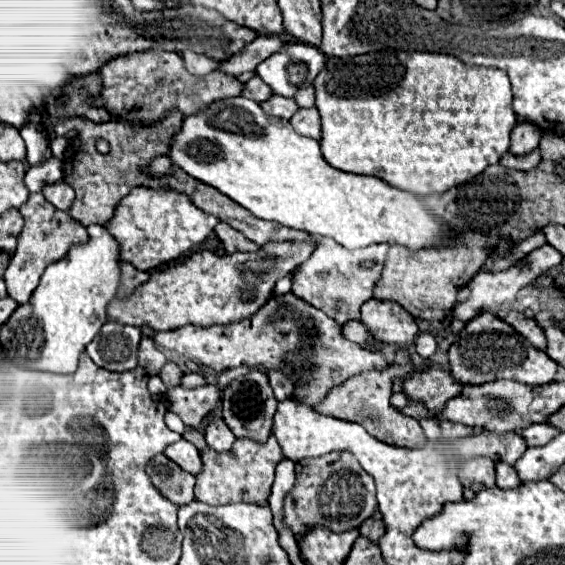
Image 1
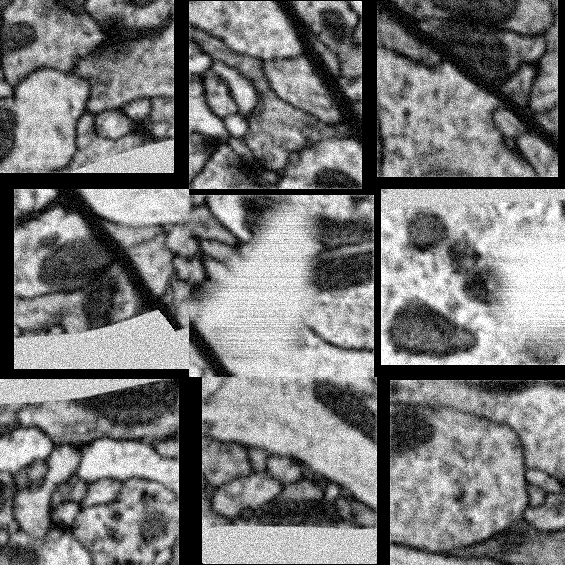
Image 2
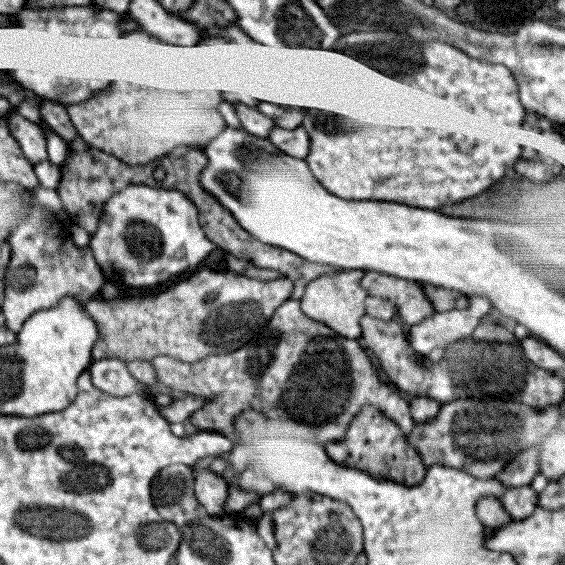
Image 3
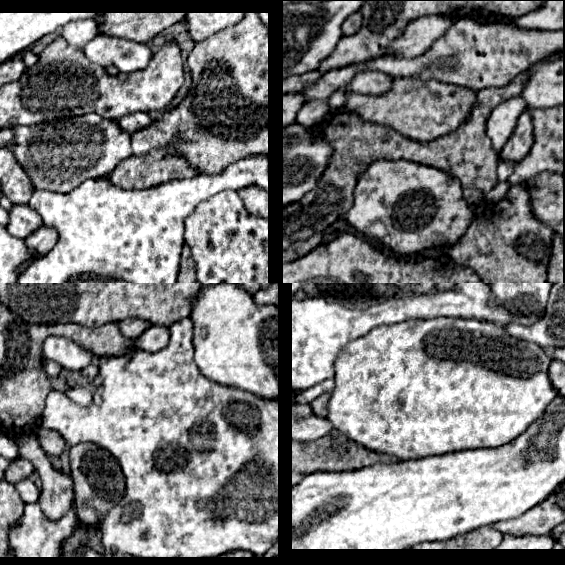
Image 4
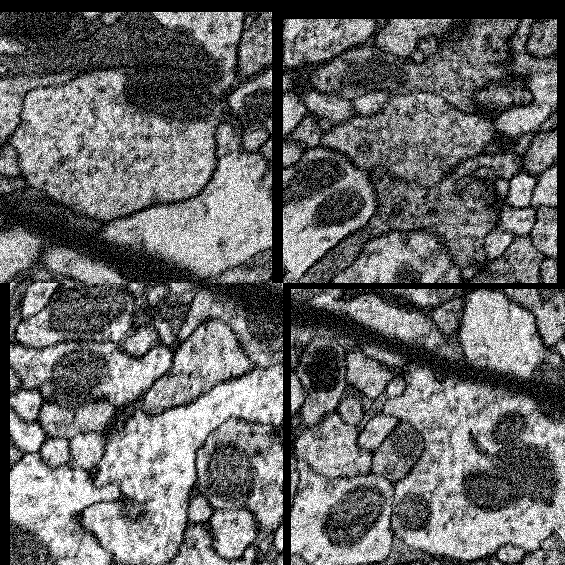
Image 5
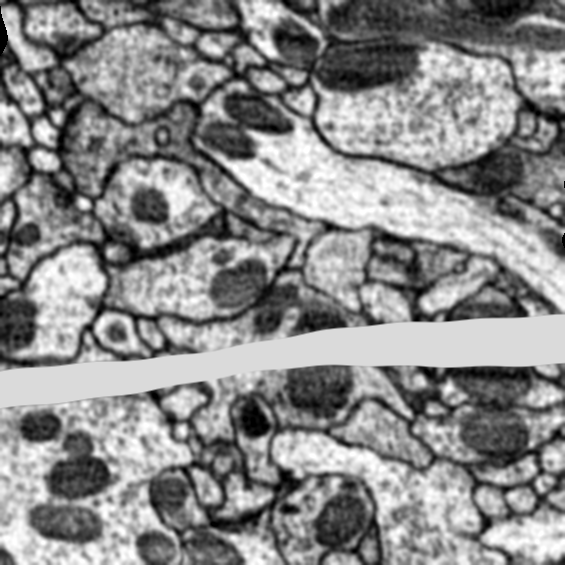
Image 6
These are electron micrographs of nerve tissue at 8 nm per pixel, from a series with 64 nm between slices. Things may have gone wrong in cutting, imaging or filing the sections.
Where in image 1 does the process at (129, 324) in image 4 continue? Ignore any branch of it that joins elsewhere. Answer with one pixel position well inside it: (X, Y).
(151, 359)

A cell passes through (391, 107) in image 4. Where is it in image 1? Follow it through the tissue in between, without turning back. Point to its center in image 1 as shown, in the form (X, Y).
(140, 87)

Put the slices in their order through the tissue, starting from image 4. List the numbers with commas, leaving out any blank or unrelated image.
4, 2, 3, 6, 5, 1

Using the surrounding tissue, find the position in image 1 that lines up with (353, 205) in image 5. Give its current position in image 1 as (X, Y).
(204, 152)

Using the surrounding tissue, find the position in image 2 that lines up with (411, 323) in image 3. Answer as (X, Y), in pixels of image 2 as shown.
(221, 486)

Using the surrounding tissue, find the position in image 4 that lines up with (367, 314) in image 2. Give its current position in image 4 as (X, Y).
(477, 404)

